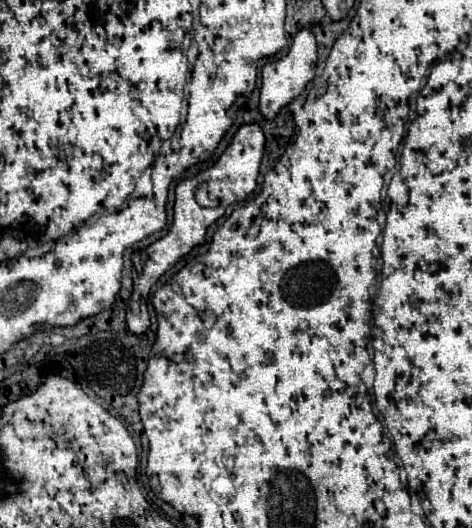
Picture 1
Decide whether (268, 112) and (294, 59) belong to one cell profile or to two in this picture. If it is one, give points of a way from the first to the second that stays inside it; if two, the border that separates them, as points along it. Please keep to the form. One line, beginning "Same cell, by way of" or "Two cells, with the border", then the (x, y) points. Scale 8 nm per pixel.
Same cell, by way of (263, 104), (282, 76), (294, 74)

